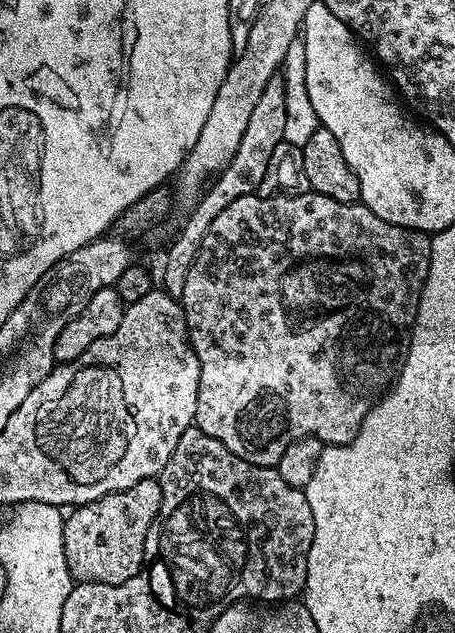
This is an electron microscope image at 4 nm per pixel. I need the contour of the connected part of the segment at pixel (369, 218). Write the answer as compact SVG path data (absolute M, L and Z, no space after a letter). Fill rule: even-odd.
M257 193L237 197L237 201L221 209L213 225L209 225L209 233L205 233L197 257L189 269L189 277L185 277L185 289L181 296L187 339L194 347L199 362L194 426L209 433L209 437L217 437L229 453L237 453L237 457L262 467L278 467L281 453L285 453L285 449L301 437L317 437L323 444L333 447L353 441L371 408L399 378L399 371L407 359L407 347L411 344L411 329L415 326L415 314L429 273L430 260L431 239L428 232L389 225L389 221L381 221L377 213L359 201L342 203L333 201L333 197L314 193L274 195L268 199Z

